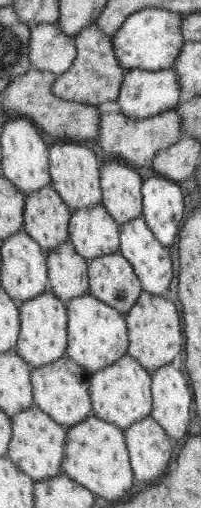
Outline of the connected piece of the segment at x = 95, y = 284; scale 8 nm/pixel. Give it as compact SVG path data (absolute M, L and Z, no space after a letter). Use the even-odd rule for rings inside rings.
M114 252L90 260L90 291L125 314L134 308L143 288L130 261Z

